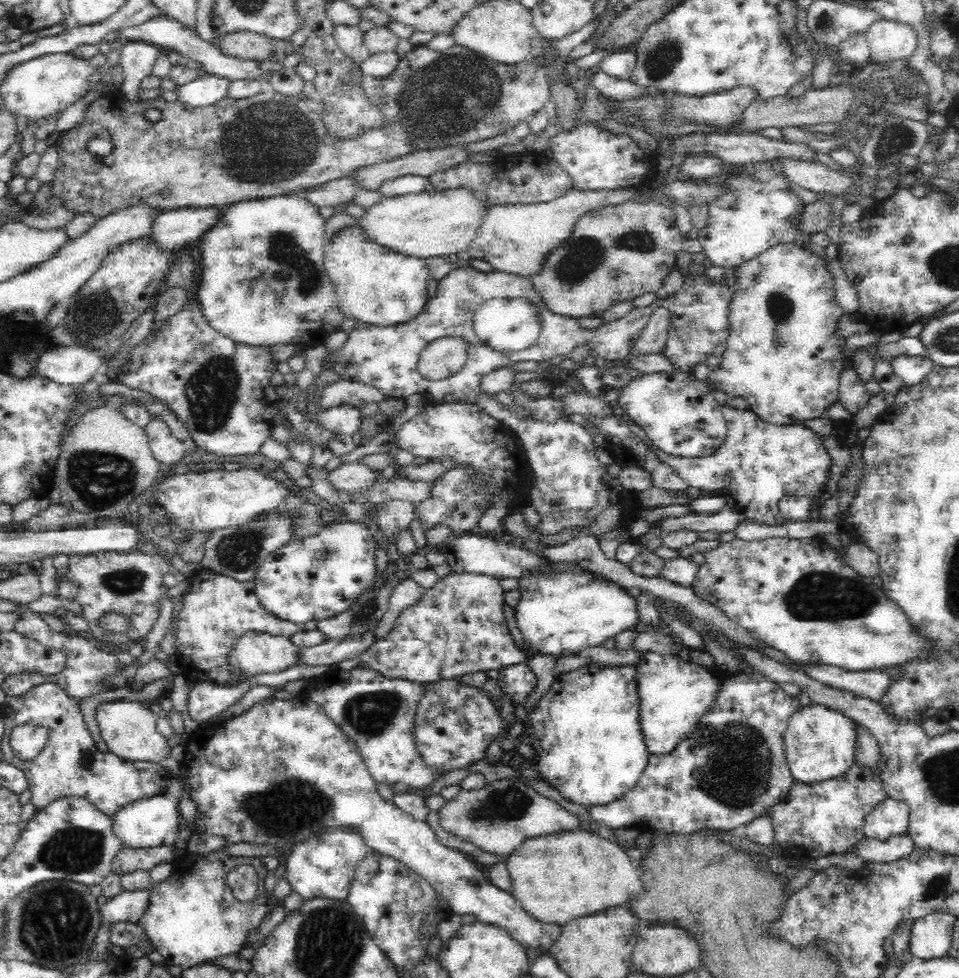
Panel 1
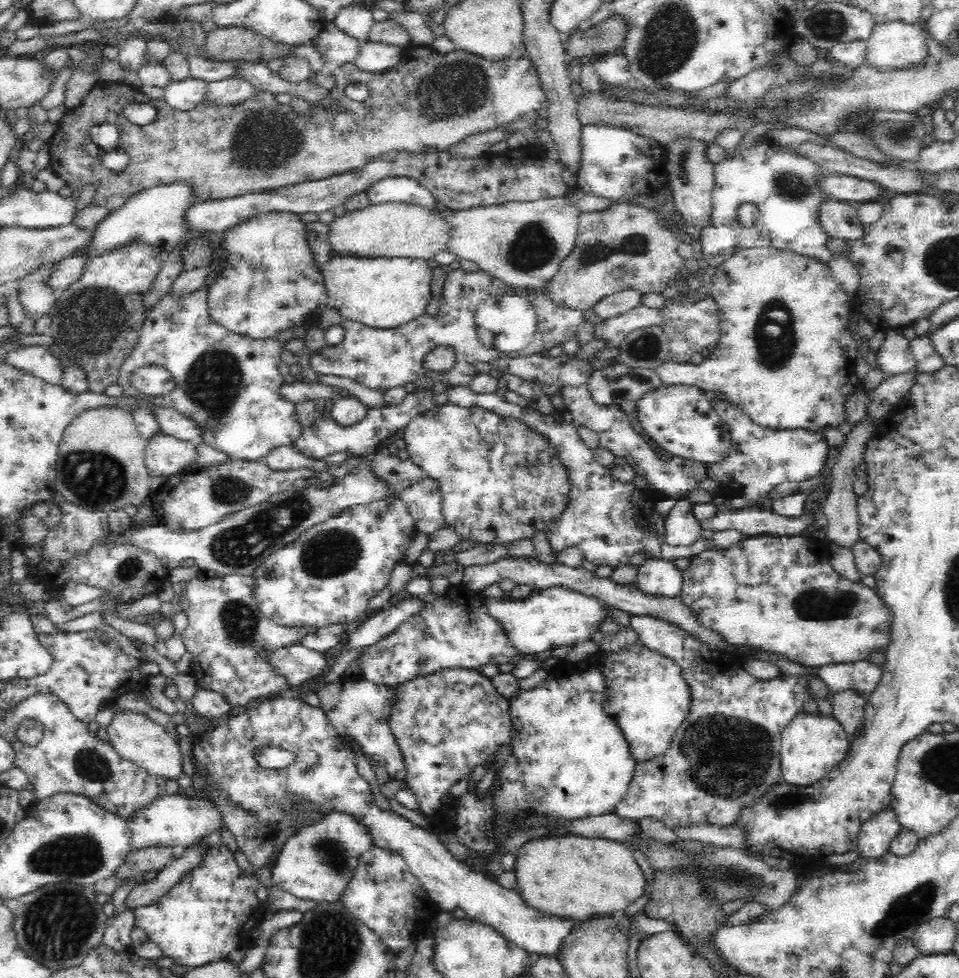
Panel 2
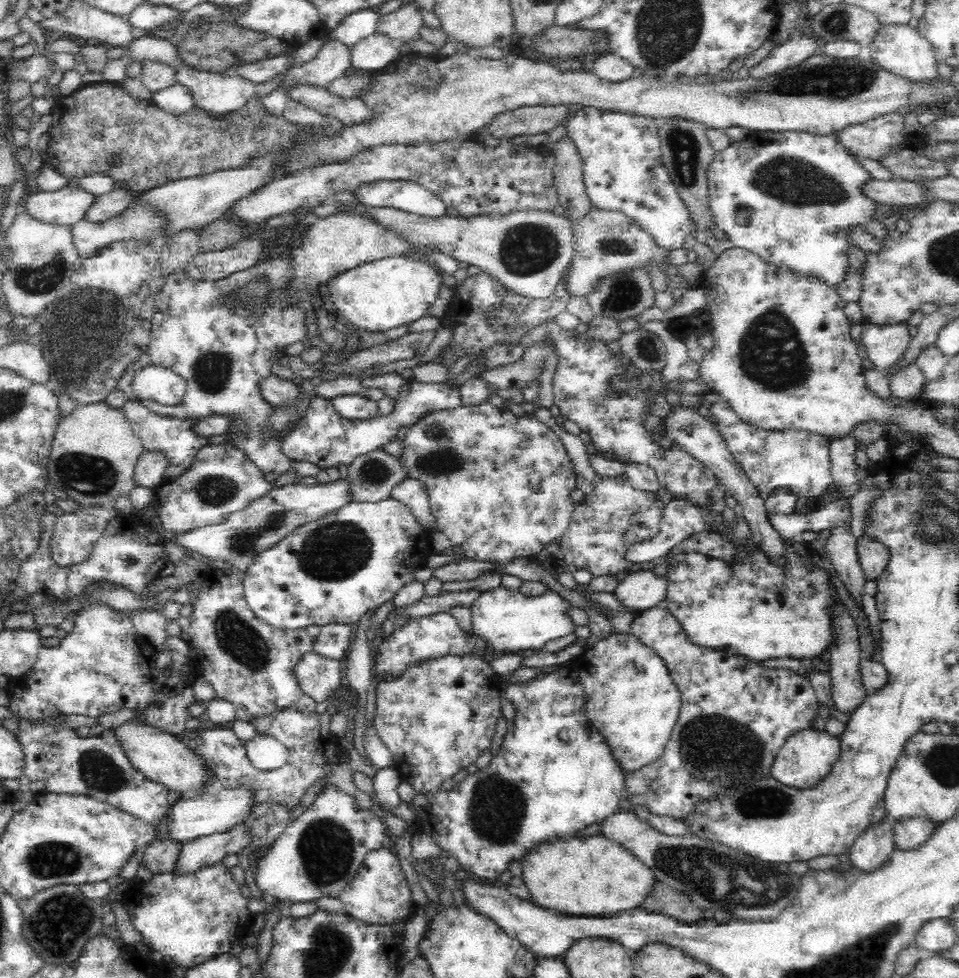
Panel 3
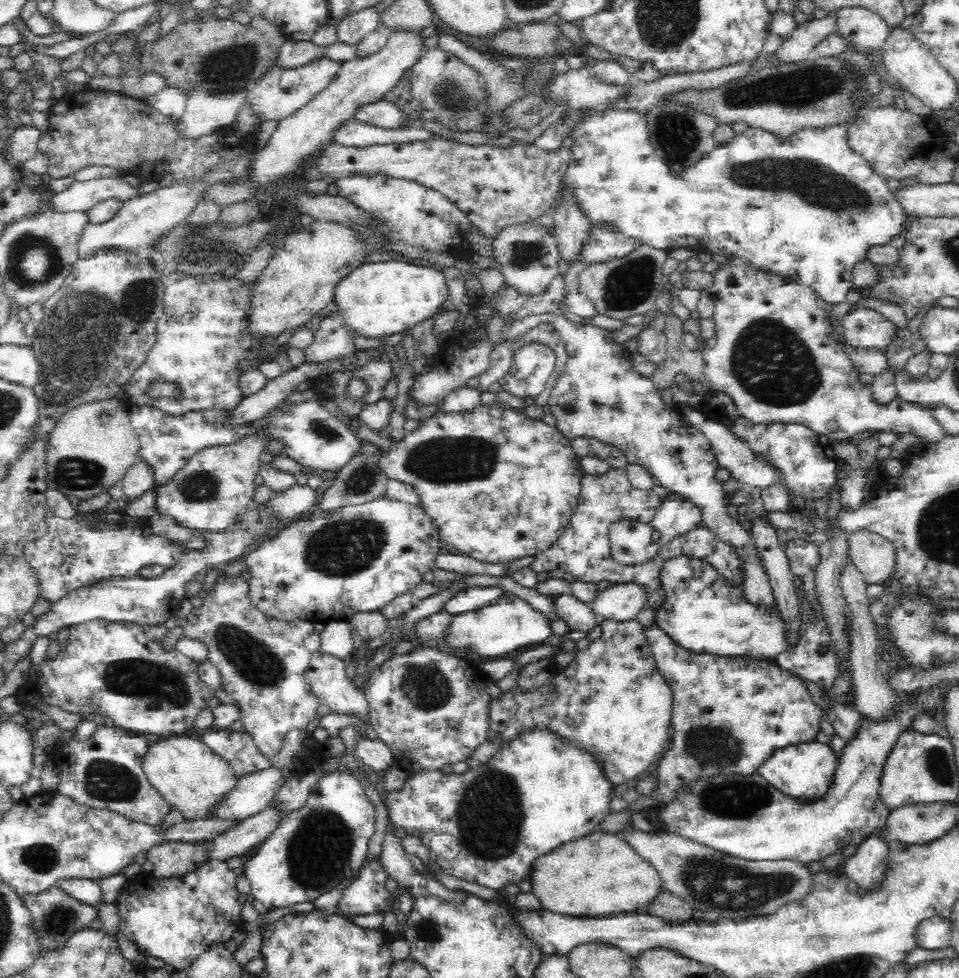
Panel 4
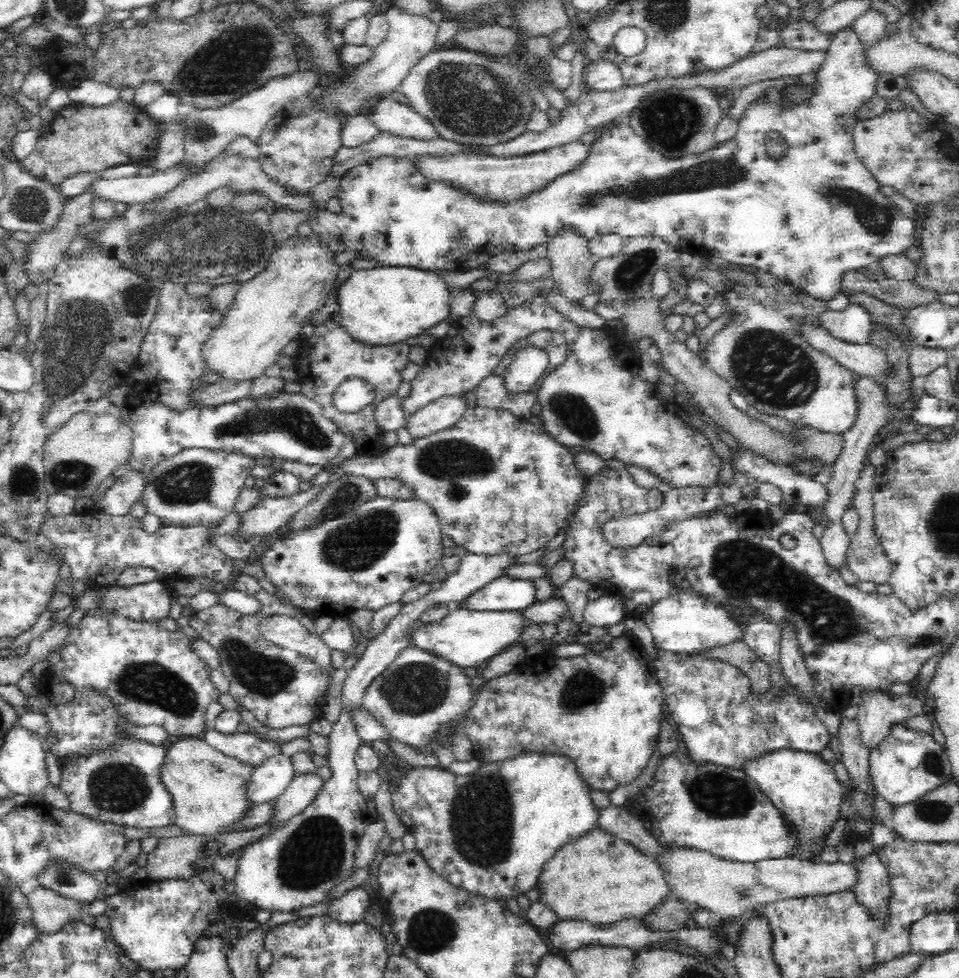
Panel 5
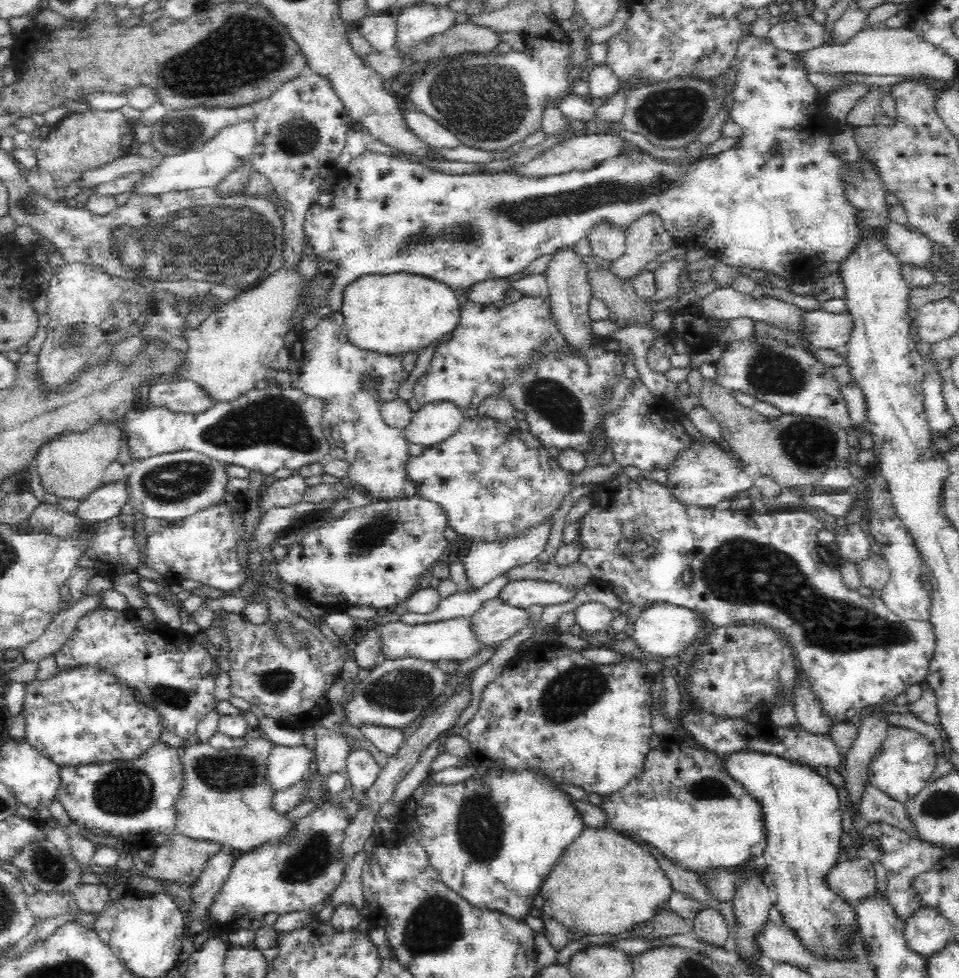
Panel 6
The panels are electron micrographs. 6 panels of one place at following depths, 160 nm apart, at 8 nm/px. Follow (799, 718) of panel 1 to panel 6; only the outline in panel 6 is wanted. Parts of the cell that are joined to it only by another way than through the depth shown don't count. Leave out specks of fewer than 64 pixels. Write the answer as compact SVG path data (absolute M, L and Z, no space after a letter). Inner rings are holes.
M741 749L740 752L732 752L732 754L726 754L720 761L722 762L722 769L728 776L728 779L738 783L758 805L760 805L760 813L762 820L764 821L764 828L767 832L765 834L764 848L761 852L761 862L765 865L766 873L768 873L769 879L772 880L772 884L769 885L774 894L776 894L776 900L772 903L771 908L775 908L781 914L782 922L791 928L793 933L797 936L800 944L812 955L821 958L824 962L854 962L857 960L855 954L852 954L852 942L854 942L854 932L858 926L858 915L856 915L856 907L852 903L844 900L843 897L838 896L827 882L827 877L831 872L832 868L841 865L838 862L838 856L841 851L840 849L840 836L842 836L842 811L840 799L838 797L837 789L832 785L828 778L820 776L816 770L800 767L788 761L781 760L780 757L762 752L752 751L748 749Z

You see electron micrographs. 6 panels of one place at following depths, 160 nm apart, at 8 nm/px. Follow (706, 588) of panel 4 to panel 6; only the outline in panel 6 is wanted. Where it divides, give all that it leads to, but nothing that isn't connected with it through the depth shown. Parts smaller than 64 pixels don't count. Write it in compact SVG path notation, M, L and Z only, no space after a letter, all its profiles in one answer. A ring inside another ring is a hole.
M662 603L652 604L644 609L636 622L632 624L632 636L630 640L636 644L638 650L652 654L652 656L677 656L688 646L700 641L703 633L706 633L705 624L695 611L689 608L676 606L675 604Z

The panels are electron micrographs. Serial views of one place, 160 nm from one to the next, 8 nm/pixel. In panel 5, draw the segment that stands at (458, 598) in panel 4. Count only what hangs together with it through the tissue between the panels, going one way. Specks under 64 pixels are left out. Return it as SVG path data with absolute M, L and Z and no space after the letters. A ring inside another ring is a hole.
M504 576L492 580L462 602L464 609L519 612L534 604L536 586L532 579Z

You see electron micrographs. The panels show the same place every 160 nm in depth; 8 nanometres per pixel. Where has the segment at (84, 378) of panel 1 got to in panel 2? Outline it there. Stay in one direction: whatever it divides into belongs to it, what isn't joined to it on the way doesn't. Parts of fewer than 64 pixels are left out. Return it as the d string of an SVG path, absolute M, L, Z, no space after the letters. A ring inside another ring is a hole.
M26 346L18 350L9 350L4 354L2 362L29 375L34 375L48 384L61 384L63 366L60 360L48 351L48 348Z

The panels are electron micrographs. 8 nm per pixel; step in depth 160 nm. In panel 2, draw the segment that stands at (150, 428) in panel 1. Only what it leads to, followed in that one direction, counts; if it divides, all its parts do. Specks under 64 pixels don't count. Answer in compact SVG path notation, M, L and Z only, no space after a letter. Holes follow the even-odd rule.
M156 434L147 441L144 462L149 478L166 478L196 460L197 443Z

